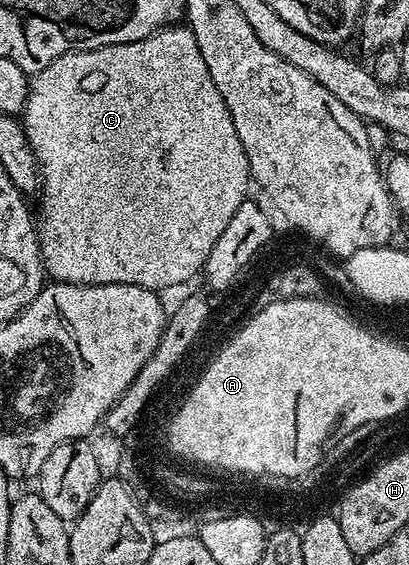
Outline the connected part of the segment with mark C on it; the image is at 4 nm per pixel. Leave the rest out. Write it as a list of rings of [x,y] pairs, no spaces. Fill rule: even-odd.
[[[182,24],[159,29],[145,39],[137,39],[137,43],[102,45],[100,49],[77,49],[61,55],[49,63],[45,71],[30,78],[21,122],[41,178],[43,202],[39,205],[39,213],[37,209],[39,254],[43,257],[46,276],[52,282],[64,281],[70,285],[136,285],[156,291],[183,285],[200,276],[209,259],[209,251],[213,251],[213,243],[217,243],[221,231],[225,231],[229,219],[233,219],[233,211],[237,211],[237,207],[248,200],[247,185],[252,184],[252,179],[245,147],[241,139],[237,139],[229,107],[225,107],[225,99],[221,99],[221,91],[217,91],[217,83],[213,83],[213,75],[209,75],[209,67],[205,67],[201,47],[197,47],[193,31]]]

